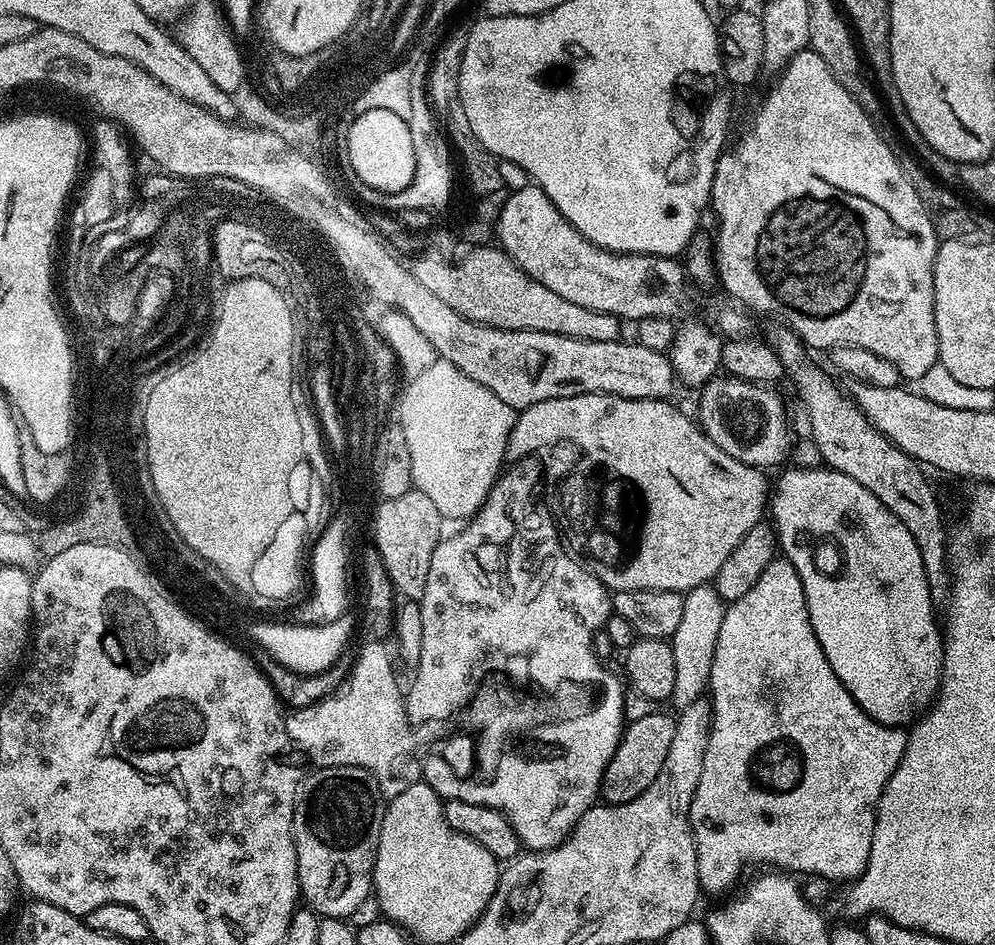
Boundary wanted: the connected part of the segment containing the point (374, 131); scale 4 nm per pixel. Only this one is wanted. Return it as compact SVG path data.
M366 110L350 126L348 156L352 171L366 186L379 192L397 192L414 178L414 142L410 142L407 120L390 110Z

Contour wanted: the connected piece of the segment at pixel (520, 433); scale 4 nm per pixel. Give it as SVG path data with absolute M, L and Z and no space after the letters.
M574 394L570 398L546 398L546 402L534 402L534 406L523 409L517 415L514 430L510 432L504 459L508 462L523 461L525 459L523 456L546 449L548 440L561 440L561 438L576 440L576 444L584 444L584 448L588 448L588 452L596 452L599 456L604 456L604 460L608 460L608 465L620 468L620 472L624 472L624 476L632 476L632 480L636 480L636 484L640 484L640 488L644 488L644 496L648 496L648 529L644 531L644 544L640 544L640 560L636 560L636 564L632 564L632 568L628 568L628 572L610 574L607 584L609 589L618 592L622 590L670 590L683 594L692 588L715 581L718 570L722 570L722 562L726 562L726 558L730 558L730 554L736 549L738 542L742 542L742 538L746 538L749 530L755 524L761 523L763 516L760 515L763 512L765 515L766 505L770 500L770 480L764 477L767 475L761 469L751 468L749 464L743 464L730 458L730 454L726 454L726 450L714 446L714 442L704 433L699 423L693 417L691 420L690 417L683 416L668 400L627 400L610 394Z

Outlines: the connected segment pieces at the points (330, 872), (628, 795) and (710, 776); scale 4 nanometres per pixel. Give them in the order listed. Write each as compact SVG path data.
M358 766L346 767L317 767L314 772L308 776L305 775L300 782L300 789L296 792L296 808L295 818L292 819L292 837L296 843L296 861L298 862L298 882L300 883L300 895L303 903L316 913L317 917L323 918L352 918L352 915L359 910L364 904L364 899L373 895L372 890L372 871L374 870L374 862L376 861L376 851L378 850L378 834L381 833L381 820L384 817L385 803L380 794L371 772L365 768Z
M657 710L625 727L614 750L614 758L610 758L600 783L603 803L625 804L638 798L638 794L642 794L652 785L654 778L658 778L658 770L662 770L662 762L666 762L666 754L670 751L675 729L676 716L667 716L663 710Z
M772 560L770 566L762 570L762 578L754 582L754 587L744 597L731 601L725 607L722 630L718 630L718 642L714 646L714 662L710 666L707 691L710 694L712 692L712 729L706 746L706 758L702 762L702 778L698 778L698 790L694 790L688 815L692 837L696 843L701 889L705 893L730 891L739 882L747 864L768 864L764 866L771 866L788 874L820 875L831 882L852 882L863 877L869 863L870 846L874 842L876 803L884 793L886 782L891 776L896 775L896 768L902 762L908 732L903 727L891 728L874 722L874 718L870 718L870 714L866 714L862 706L854 702L850 690L842 686L838 674L834 674L830 662L826 662L826 654L814 634L814 626L810 626L802 578L798 578L798 570L789 560Z

